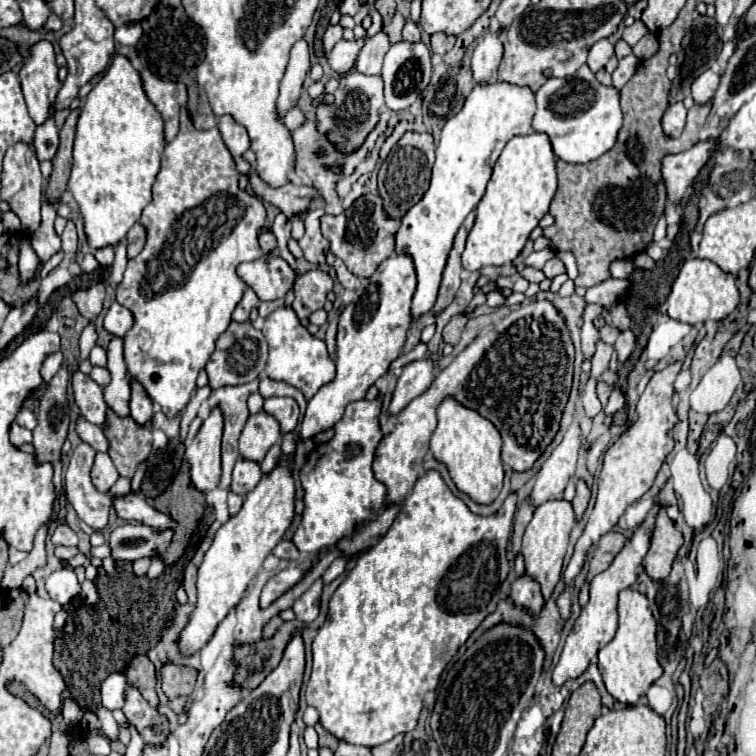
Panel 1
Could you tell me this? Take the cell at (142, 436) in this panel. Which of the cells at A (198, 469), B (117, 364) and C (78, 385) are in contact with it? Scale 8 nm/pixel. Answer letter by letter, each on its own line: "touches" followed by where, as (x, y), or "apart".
A: apart
B: touches (117, 414)
C: touches (106, 418)

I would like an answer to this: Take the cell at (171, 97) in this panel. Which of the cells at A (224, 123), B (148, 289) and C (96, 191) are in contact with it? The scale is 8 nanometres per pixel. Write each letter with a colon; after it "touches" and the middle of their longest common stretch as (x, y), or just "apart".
A: apart
B: touches (178, 125)
C: touches (153, 105)

